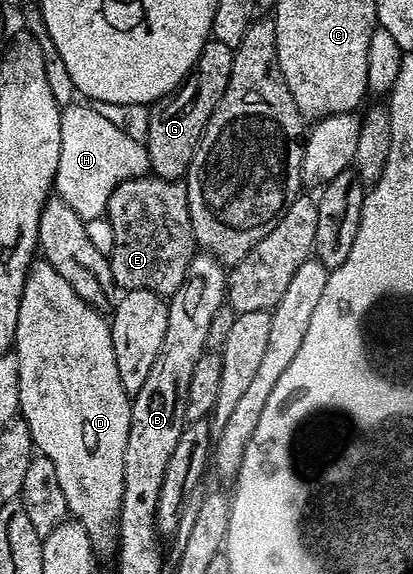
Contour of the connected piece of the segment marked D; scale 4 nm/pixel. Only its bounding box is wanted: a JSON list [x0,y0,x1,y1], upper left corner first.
[20,259,132,554]

